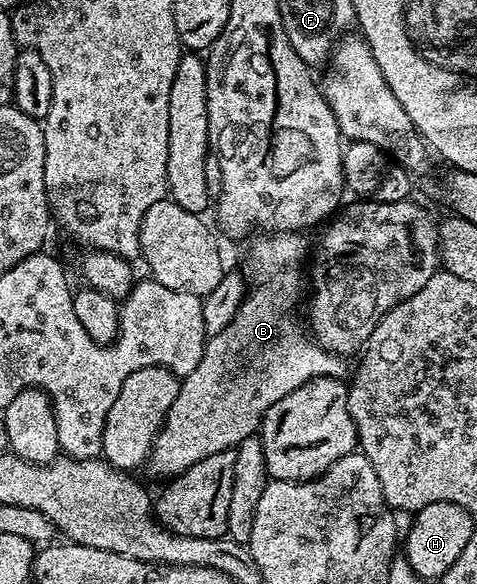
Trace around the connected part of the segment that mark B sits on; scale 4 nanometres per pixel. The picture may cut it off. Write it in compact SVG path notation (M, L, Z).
M274 230L269 234L255 235L249 241L251 244L246 252L244 272L250 289L230 324L207 339L200 366L196 366L192 374L181 377L176 402L172 402L148 457L148 468L156 475L173 478L188 470L188 466L196 466L200 458L237 448L244 438L255 435L261 429L264 414L268 414L268 410L276 406L284 394L292 394L292 390L308 381L321 376L345 377L347 361L341 355L322 348L308 331L303 317L301 320L293 316L294 307L302 300L302 263L307 263L312 248L311 241L302 236L305 235L298 230Z

